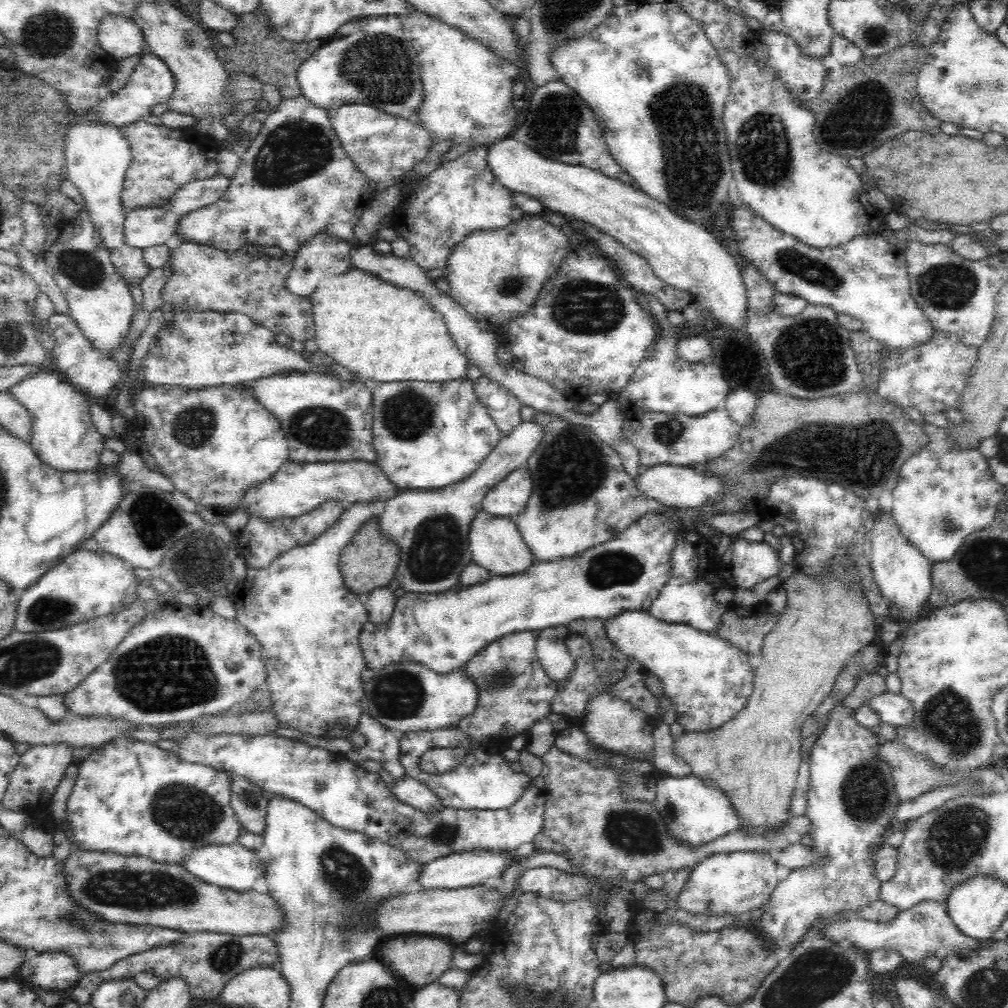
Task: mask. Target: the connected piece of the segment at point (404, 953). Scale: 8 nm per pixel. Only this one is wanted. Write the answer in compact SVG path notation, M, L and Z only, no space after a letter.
M409 934L404 938L390 940L380 948L380 956L386 964L385 967L393 974L402 976L406 982L419 987L436 982L439 976L449 969L448 967L453 960L453 953L454 950L448 941L444 942L442 939L428 938L419 934Z

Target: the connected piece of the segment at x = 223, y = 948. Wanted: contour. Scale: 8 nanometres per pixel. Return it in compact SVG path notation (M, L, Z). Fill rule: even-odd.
M184 933L180 934L180 940L173 944L152 948L130 956L126 960L120 960L114 966L100 972L85 974L75 984L72 996L67 1000L77 1000L78 1004L88 1004L90 994L108 981L125 981L133 979L138 973L153 972L160 982L176 977L182 977L186 981L186 987L190 989L190 996L196 998L220 998L225 984L237 974L246 969L270 967L280 968L280 953L278 945L269 935L234 936L218 933Z

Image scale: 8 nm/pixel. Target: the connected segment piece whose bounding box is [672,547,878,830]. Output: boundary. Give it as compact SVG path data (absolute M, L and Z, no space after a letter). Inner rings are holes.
M841 547L841 550L828 562L826 566L820 570L820 572L814 572L814 574L808 574L807 572L798 571L791 577L784 580L781 587L787 592L787 604L785 609L779 614L778 622L776 626L764 637L760 654L762 655L762 661L758 669L753 671L753 688L752 693L748 696L744 708L734 716L732 720L729 720L726 724L706 732L685 732L681 736L674 737L672 742L672 753L684 760L686 764L691 768L691 774L702 779L708 779L713 782L713 785L718 786L722 792L727 794L727 797L733 802L736 807L740 818L743 820L740 828L749 828L749 830L764 830L768 826L780 826L788 820L790 811L790 796L792 796L792 790L794 790L794 784L797 779L799 766L801 763L800 756L800 744L802 744L801 726L805 720L811 717L812 712L816 710L819 704L829 696L830 692L834 689L837 678L849 661L862 647L866 647L868 643L877 636L876 631L878 629L877 616L870 610L869 602L863 593L864 590L861 587L861 576L859 570L855 565L852 553L850 553L850 547Z

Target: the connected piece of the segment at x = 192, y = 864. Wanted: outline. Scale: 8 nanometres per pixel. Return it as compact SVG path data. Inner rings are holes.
M238 841L228 845L208 844L200 846L200 848L194 848L188 856L182 858L180 865L192 876L203 880L204 883L233 890L242 890L242 892L252 890L256 878L265 874L266 869L263 854L245 849L238 844Z

